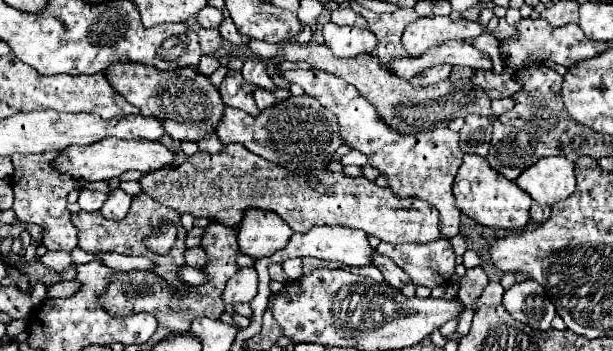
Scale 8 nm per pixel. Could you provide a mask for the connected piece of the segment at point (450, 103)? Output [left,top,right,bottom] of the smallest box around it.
[283,43,497,133]

